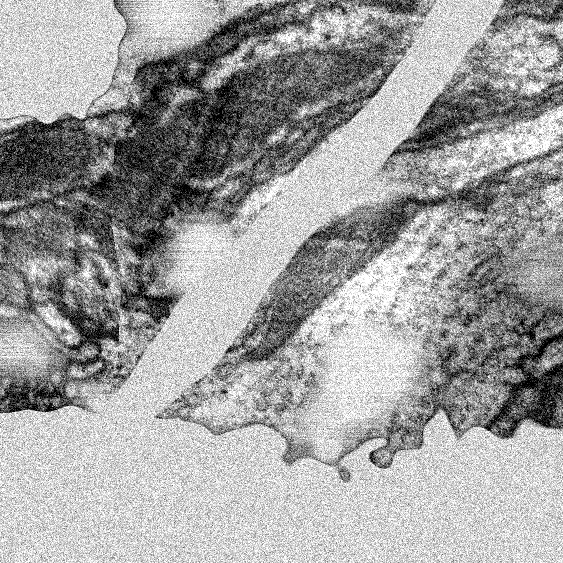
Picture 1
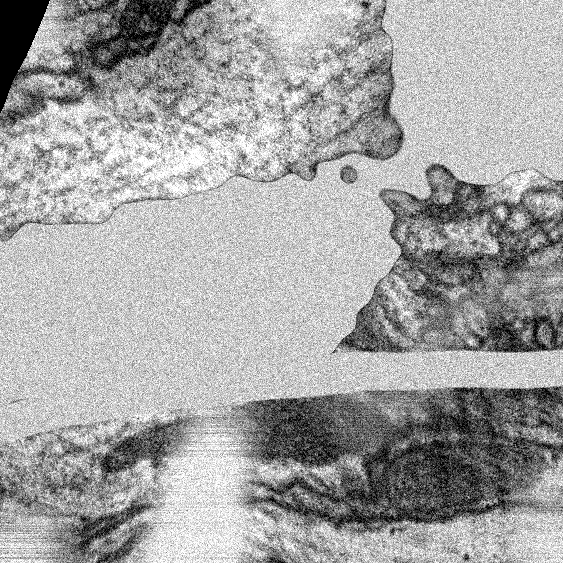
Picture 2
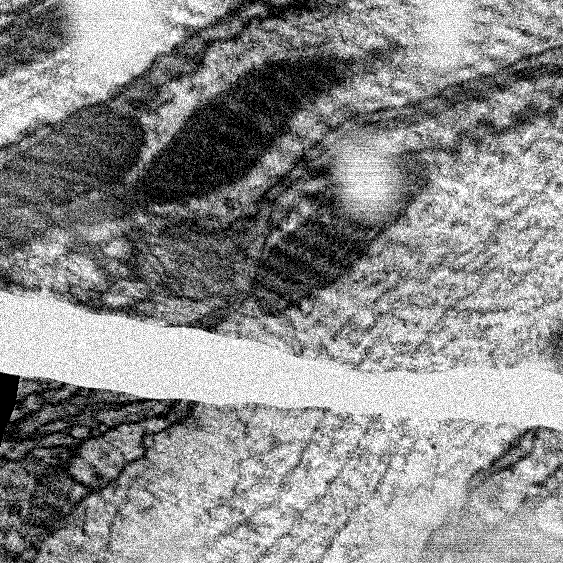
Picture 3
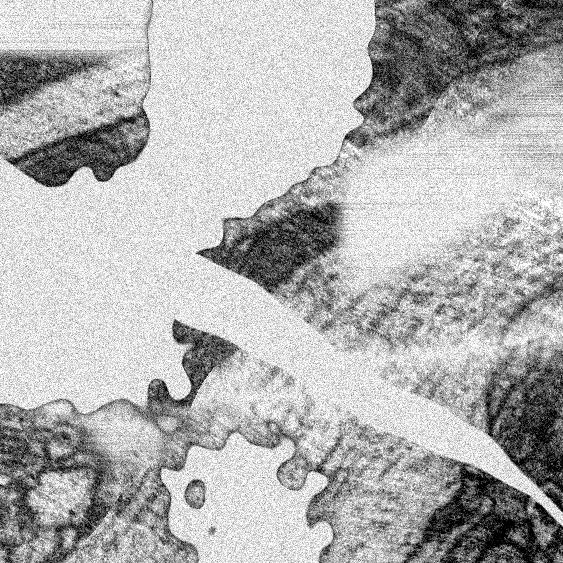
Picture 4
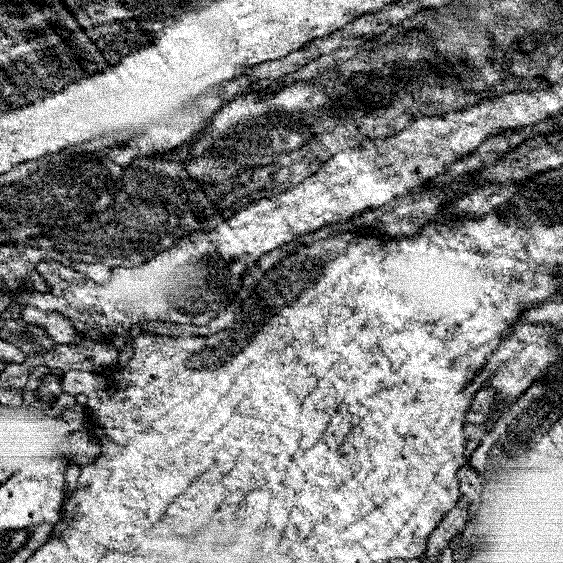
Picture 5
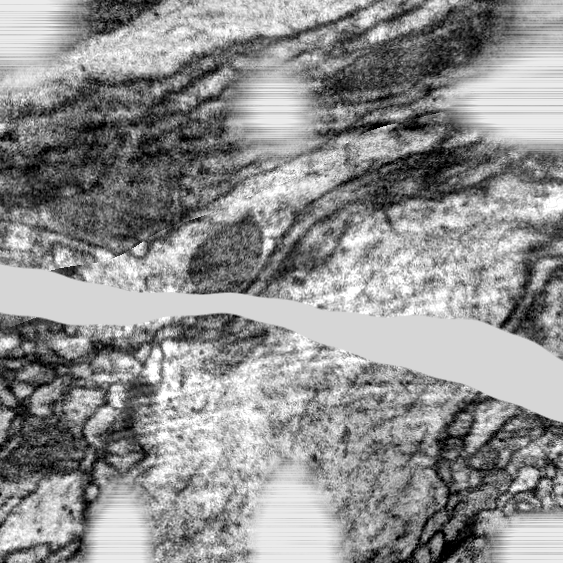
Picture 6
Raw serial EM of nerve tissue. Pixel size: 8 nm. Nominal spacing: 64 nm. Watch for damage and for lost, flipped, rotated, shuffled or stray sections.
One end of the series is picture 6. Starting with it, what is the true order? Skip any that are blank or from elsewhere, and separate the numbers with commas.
6, 5, 4, 1, 2, 3

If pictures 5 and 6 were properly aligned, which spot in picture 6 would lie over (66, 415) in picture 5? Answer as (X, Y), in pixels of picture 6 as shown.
(100, 424)

